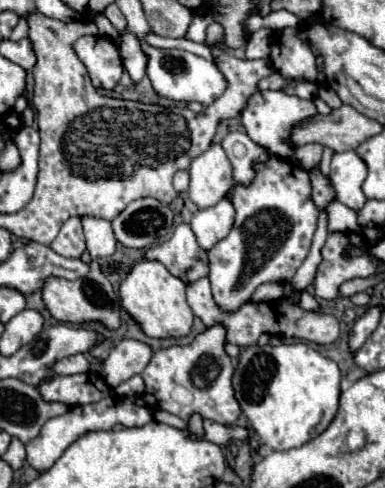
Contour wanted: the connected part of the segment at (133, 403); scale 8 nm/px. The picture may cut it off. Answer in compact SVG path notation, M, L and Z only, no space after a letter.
M106 397L98 403L88 403L88 405L74 405L68 413L56 417L56 419L48 419L48 423L44 423L40 435L30 441L26 445L26 453L28 453L28 463L36 469L36 471L46 471L48 467L52 467L52 463L56 463L56 459L66 451L66 447L70 447L78 437L82 437L88 431L98 431L98 429L112 429L116 423L122 423L124 427L142 427L146 423L150 423L154 419L152 409L142 401L142 397L136 399L120 399L120 397Z

